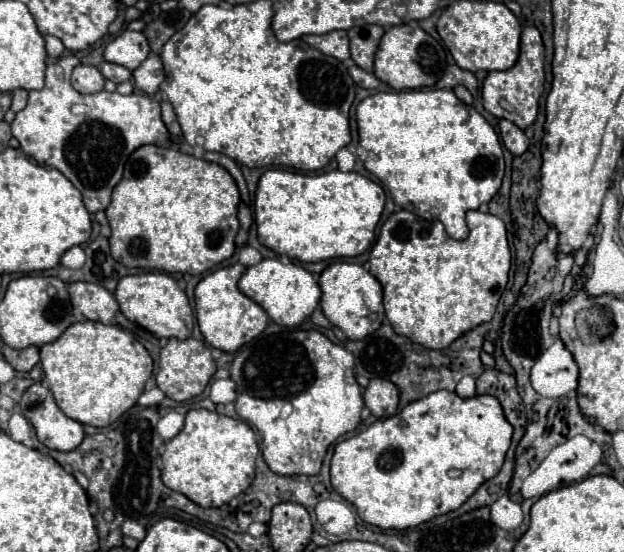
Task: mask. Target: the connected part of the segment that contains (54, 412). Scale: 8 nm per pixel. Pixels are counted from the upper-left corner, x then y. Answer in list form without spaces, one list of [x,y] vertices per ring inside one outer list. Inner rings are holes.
[[[32,384],[20,402],[22,414],[30,420],[36,436],[42,444],[54,450],[74,450],[84,440],[84,426],[68,416],[56,406],[52,392],[38,384]]]

